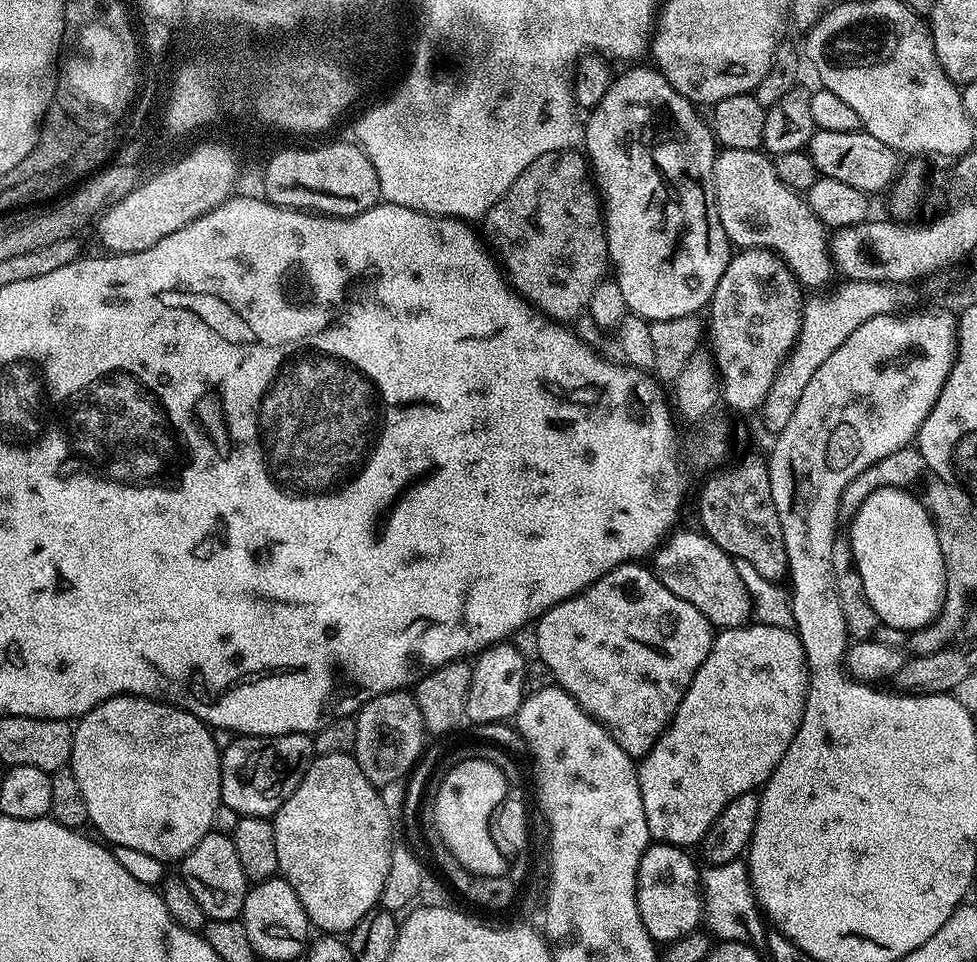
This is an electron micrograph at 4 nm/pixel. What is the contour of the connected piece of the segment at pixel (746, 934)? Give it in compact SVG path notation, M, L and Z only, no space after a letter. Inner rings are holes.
M743 859L722 862L721 864L708 864L701 867L700 890L704 897L702 920L707 931L717 941L763 941L766 924L762 919L761 909L756 903L752 882L748 879L748 865Z

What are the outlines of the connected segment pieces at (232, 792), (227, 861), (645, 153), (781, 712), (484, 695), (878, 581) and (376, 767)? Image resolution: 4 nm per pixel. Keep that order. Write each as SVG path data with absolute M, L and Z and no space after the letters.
M303 732L286 734L285 736L241 736L229 748L223 749L220 758L220 798L223 804L230 806L240 816L275 817L276 811L294 794L294 790L302 782L306 770L314 759L314 740Z
M215 830L208 832L202 842L179 861L178 868L184 884L190 886L190 894L198 898L198 906L202 906L209 920L235 920L243 913L250 881L242 870L242 861L238 859L238 850L234 850L231 835Z
M628 66L624 73L617 75L612 81L610 90L606 90L605 96L602 98L602 102L598 102L598 106L591 109L587 113L588 124L583 125L582 128L582 148L586 153L587 159L590 161L591 171L594 173L594 183L598 189L599 195L602 197L602 211L604 213L604 230L608 234L608 259L610 261L611 271L614 273L614 279L616 285L622 290L622 298L626 298L626 306L629 313L634 316L641 316L643 320L670 320L672 318L682 318L683 316L697 315L707 305L708 301L712 299L714 290L718 286L718 278L722 278L722 274L726 270L730 259L730 245L726 238L726 230L722 230L722 222L718 218L718 206L716 205L716 195L714 194L714 162L716 161L716 154L718 151L718 141L713 135L711 127L699 116L697 105L693 104L691 100L686 99L682 94L678 94L678 90L674 90L674 86L670 86L670 82L659 70L655 67L649 66L649 68L636 68L640 66Z
M749 622L743 628L726 628L717 631L710 654L706 654L706 662L702 662L702 666L698 666L694 678L678 706L678 710L673 714L667 728L660 733L660 736L654 742L654 746L639 761L636 770L638 786L642 794L642 810L646 810L646 826L648 827L649 837L662 844L699 845L705 834L710 830L710 826L718 818L718 814L722 814L722 810L729 802L747 792L755 793L757 790L763 789L765 782L770 778L770 774L778 766L778 762L782 762L782 754L786 754L786 750L802 722L807 697L808 659L804 657L804 647L793 629Z
M512 642L492 644L475 657L472 664L470 694L466 698L467 719L476 724L496 724L499 720L511 721L520 709L526 695L529 661L512 645Z
M903 488L876 489L865 498L850 523L850 559L862 578L862 586L866 586L866 598L870 598L870 606L874 606L874 614L878 614L881 625L885 629L897 628L900 632L912 632L915 628L927 629L939 617L944 592L948 589L942 546L938 542L932 516L925 501L911 494L911 491Z
M408 690L387 692L366 702L354 719L358 726L358 742L354 755L362 774L366 774L368 781L377 786L394 779L405 779L407 772L415 766L426 738L415 695Z

